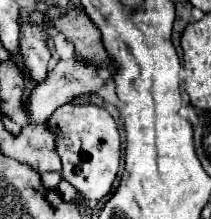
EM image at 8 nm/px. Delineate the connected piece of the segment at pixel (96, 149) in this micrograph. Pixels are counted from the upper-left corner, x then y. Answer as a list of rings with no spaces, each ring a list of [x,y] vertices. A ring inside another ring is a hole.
[[[66,103],[56,109],[56,117],[46,121],[48,131],[54,135],[56,153],[62,159],[62,177],[90,201],[100,201],[110,193],[112,183],[120,169],[120,135],[112,115],[96,105]]]

